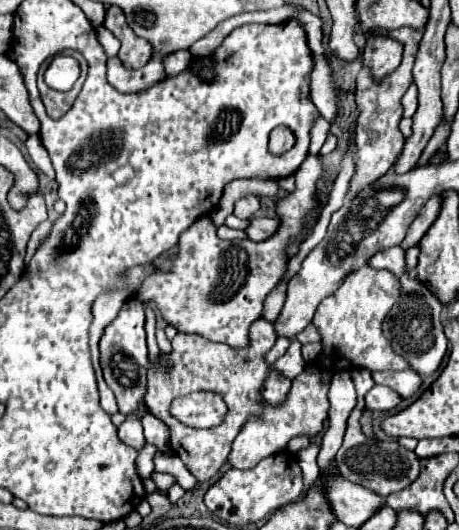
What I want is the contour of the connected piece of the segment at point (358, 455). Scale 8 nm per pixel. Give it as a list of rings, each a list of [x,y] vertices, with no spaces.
[[[354,368],[350,371],[353,383],[355,385],[358,404],[352,410],[350,418],[348,418],[348,428],[346,428],[346,436],[344,436],[344,444],[336,454],[336,468],[340,472],[342,478],[360,484],[364,488],[370,488],[372,492],[378,492],[380,496],[388,496],[400,488],[406,488],[408,484],[412,484],[418,478],[418,456],[406,448],[402,448],[396,440],[390,442],[380,442],[380,440],[372,440],[366,438],[360,430],[358,418],[362,408],[365,408],[365,395],[375,384],[369,370]]]

